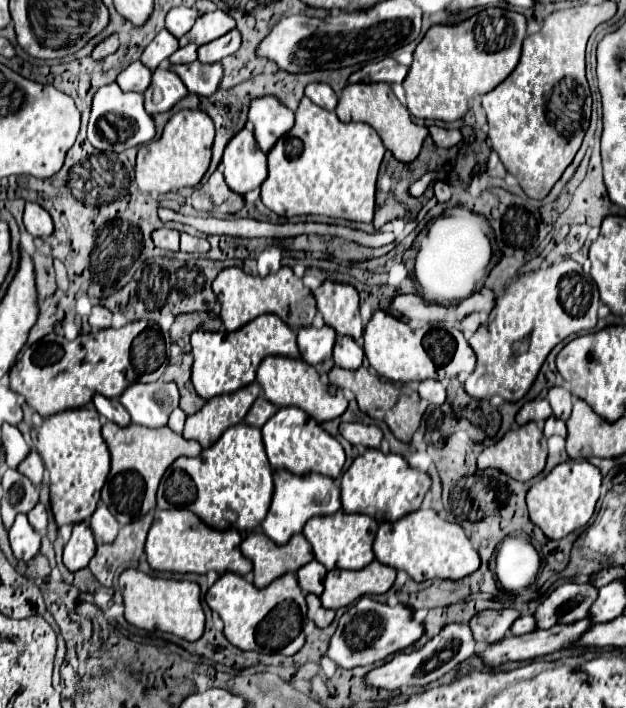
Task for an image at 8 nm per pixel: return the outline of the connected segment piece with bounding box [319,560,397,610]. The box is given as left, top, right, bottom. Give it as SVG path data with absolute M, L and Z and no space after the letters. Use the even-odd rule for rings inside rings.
M373 560L361 570L331 570L325 576L325 590L319 596L323 608L343 608L363 594L385 594L395 582L395 570Z

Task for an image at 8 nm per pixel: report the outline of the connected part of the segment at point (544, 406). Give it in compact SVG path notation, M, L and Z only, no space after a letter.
M533 400L527 402L519 414L517 414L517 424L523 426L527 422L539 422L539 420L547 420L551 416L551 406L547 400Z

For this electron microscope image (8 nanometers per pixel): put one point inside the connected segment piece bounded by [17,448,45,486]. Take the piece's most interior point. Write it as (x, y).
(32, 466)

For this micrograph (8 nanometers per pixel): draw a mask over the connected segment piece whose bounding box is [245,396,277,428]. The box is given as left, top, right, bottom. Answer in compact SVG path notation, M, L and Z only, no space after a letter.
M259 396L259 398L253 402L251 410L247 412L247 416L245 416L245 424L261 428L261 426L263 426L275 412L277 412L277 408L275 408L269 400L265 400L263 396Z

